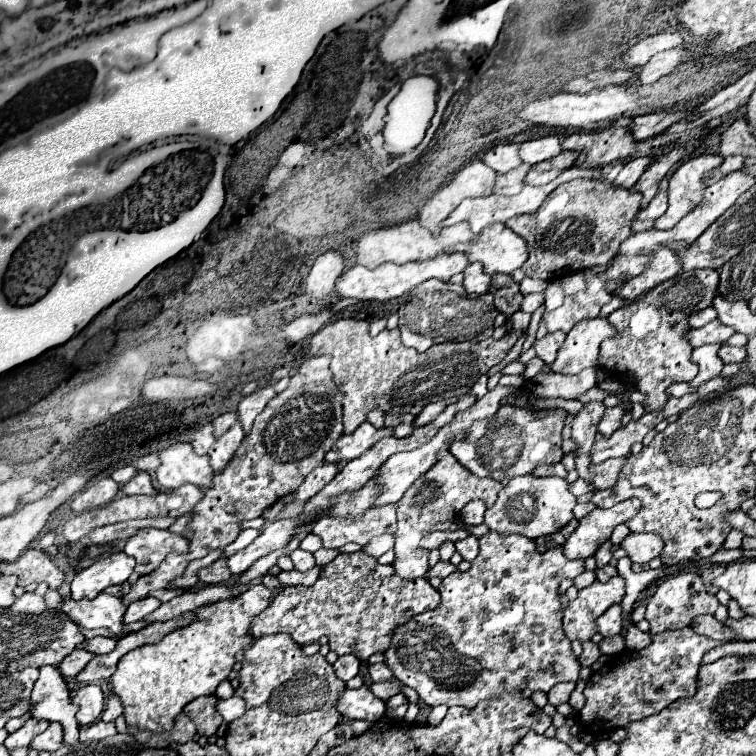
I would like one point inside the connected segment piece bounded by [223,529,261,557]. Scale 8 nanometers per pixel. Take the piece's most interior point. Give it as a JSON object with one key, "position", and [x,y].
{"position":[246,536]}

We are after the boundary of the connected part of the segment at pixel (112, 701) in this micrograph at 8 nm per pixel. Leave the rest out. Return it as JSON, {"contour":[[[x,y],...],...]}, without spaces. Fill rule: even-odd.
{"contour":[[[111,691],[109,697],[107,697],[107,705],[105,705],[105,711],[103,711],[101,719],[103,719],[103,721],[115,721],[117,715],[121,715],[121,713],[123,713],[123,705],[121,705],[119,697]]]}

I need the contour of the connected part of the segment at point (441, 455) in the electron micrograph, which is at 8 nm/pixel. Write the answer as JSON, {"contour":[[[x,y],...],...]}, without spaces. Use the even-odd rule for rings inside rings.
{"contour":[[[439,451],[437,453],[437,463],[421,475],[411,489],[403,495],[403,499],[397,503],[397,533],[395,533],[395,571],[403,579],[417,579],[425,577],[429,573],[429,551],[419,549],[419,541],[423,539],[425,531],[429,531],[431,525],[439,521],[451,521],[457,519],[461,509],[471,501],[471,499],[483,499],[487,507],[495,503],[495,497],[503,485],[499,481],[493,481],[489,477],[479,479],[475,477],[469,469],[465,469],[449,451]]]}

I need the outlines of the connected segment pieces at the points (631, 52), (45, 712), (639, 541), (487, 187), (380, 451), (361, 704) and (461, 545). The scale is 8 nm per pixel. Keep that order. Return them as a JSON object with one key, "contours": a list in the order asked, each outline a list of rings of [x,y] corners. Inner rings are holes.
{"contours":[[[[673,31],[673,33],[659,33],[659,35],[651,35],[639,43],[635,43],[633,47],[629,47],[621,59],[623,63],[629,67],[629,69],[637,69],[637,67],[643,67],[655,53],[659,51],[665,51],[665,49],[673,49],[673,47],[679,47],[683,43],[683,37],[681,33]]],[[[45,665],[39,669],[39,679],[35,681],[31,693],[31,715],[47,721],[57,721],[65,729],[65,745],[75,745],[79,741],[79,725],[75,719],[75,705],[69,699],[69,689],[55,667]]],[[[639,533],[639,535],[627,535],[621,543],[621,549],[625,549],[627,557],[633,563],[645,565],[649,563],[653,557],[657,557],[663,549],[663,543],[653,535],[653,533]]],[[[479,159],[465,165],[455,179],[439,189],[421,209],[419,209],[419,223],[427,227],[431,233],[439,233],[437,227],[443,219],[449,217],[449,213],[465,199],[465,197],[479,197],[479,195],[491,195],[491,187],[495,181],[495,171],[487,169]]],[[[467,393],[467,395],[463,395],[457,403],[453,403],[453,405],[449,405],[435,421],[431,421],[429,425],[423,425],[423,427],[417,427],[417,429],[413,429],[413,433],[411,435],[407,435],[407,437],[403,437],[403,439],[397,439],[397,437],[387,437],[387,439],[381,439],[379,443],[375,443],[371,449],[367,449],[367,453],[363,453],[361,457],[357,457],[357,459],[353,459],[353,461],[349,461],[347,465],[343,465],[343,469],[335,475],[335,479],[331,481],[331,483],[327,483],[315,497],[311,497],[307,503],[305,503],[305,507],[303,507],[303,513],[309,513],[309,511],[313,511],[313,509],[317,509],[317,507],[323,507],[323,505],[329,505],[331,501],[333,501],[333,497],[337,497],[339,493],[345,493],[345,491],[355,491],[355,489],[359,489],[359,487],[363,487],[363,483],[367,483],[369,481],[369,477],[379,469],[379,465],[387,459],[387,457],[391,457],[391,455],[395,455],[395,453],[401,453],[401,451],[413,451],[413,449],[417,449],[419,445],[423,445],[423,443],[427,443],[443,425],[447,425],[447,423],[451,423],[453,421],[453,417],[459,413],[459,411],[463,411],[463,409],[469,409],[473,403],[477,401],[477,397],[473,395],[473,393]]],[[[363,685],[359,689],[345,689],[341,693],[337,699],[337,711],[349,719],[365,719],[375,723],[385,715],[385,703]]],[[[467,535],[465,539],[455,541],[455,549],[463,555],[465,561],[473,561],[477,557],[477,553],[479,553],[479,541],[477,541],[477,537]]]]}

